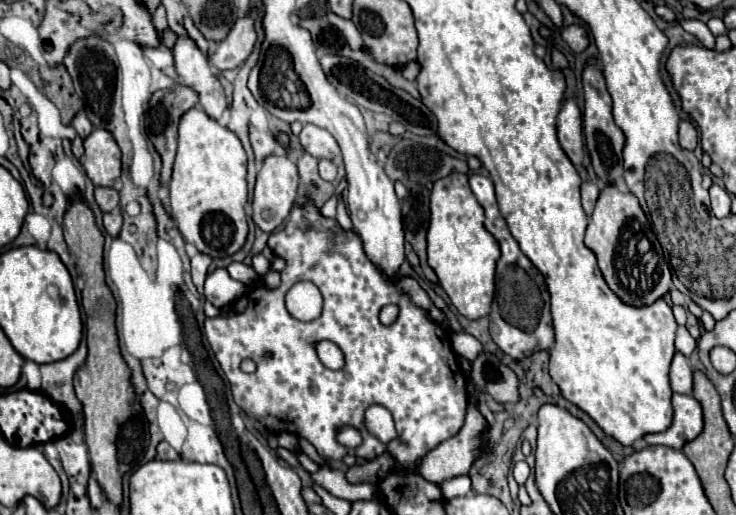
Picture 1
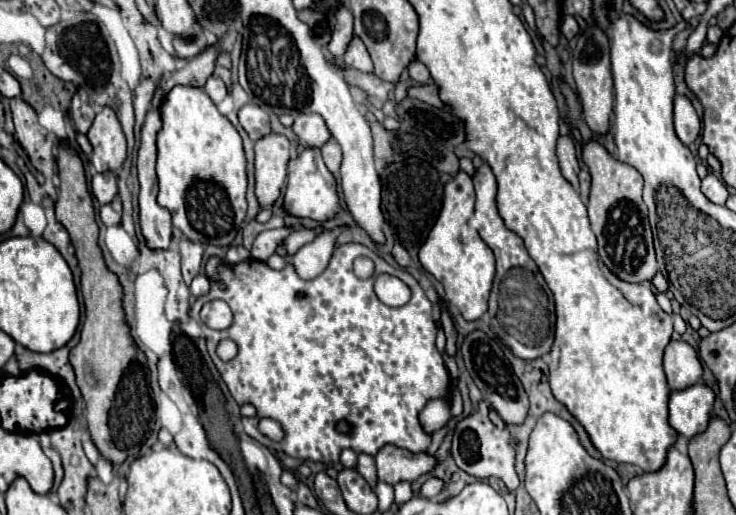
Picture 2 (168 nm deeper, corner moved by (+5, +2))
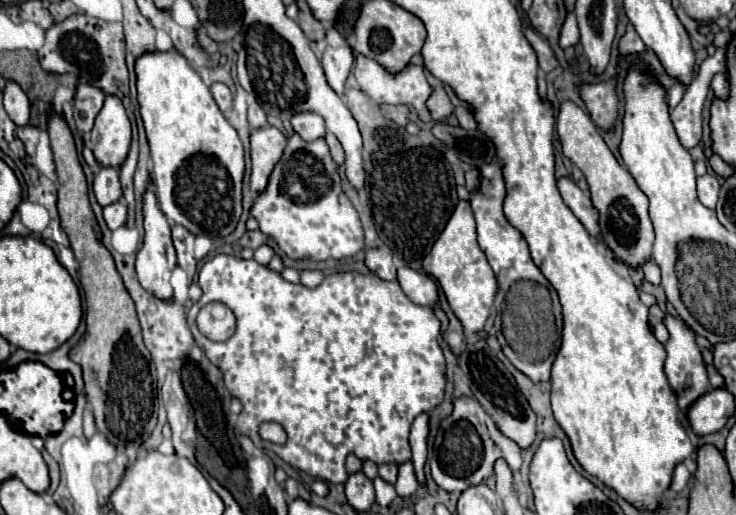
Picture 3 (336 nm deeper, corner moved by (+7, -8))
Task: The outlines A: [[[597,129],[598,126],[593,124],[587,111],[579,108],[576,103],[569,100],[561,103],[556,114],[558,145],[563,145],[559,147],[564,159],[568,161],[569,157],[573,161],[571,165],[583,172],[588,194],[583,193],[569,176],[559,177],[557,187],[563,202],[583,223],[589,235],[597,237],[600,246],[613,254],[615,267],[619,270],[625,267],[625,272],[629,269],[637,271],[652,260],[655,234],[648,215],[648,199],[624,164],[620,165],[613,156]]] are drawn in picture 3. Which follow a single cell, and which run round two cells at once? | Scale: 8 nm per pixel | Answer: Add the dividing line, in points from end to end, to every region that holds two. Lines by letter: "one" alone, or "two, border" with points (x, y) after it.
A: two, border (589, 193), (592, 206), (597, 212), (598, 237)

